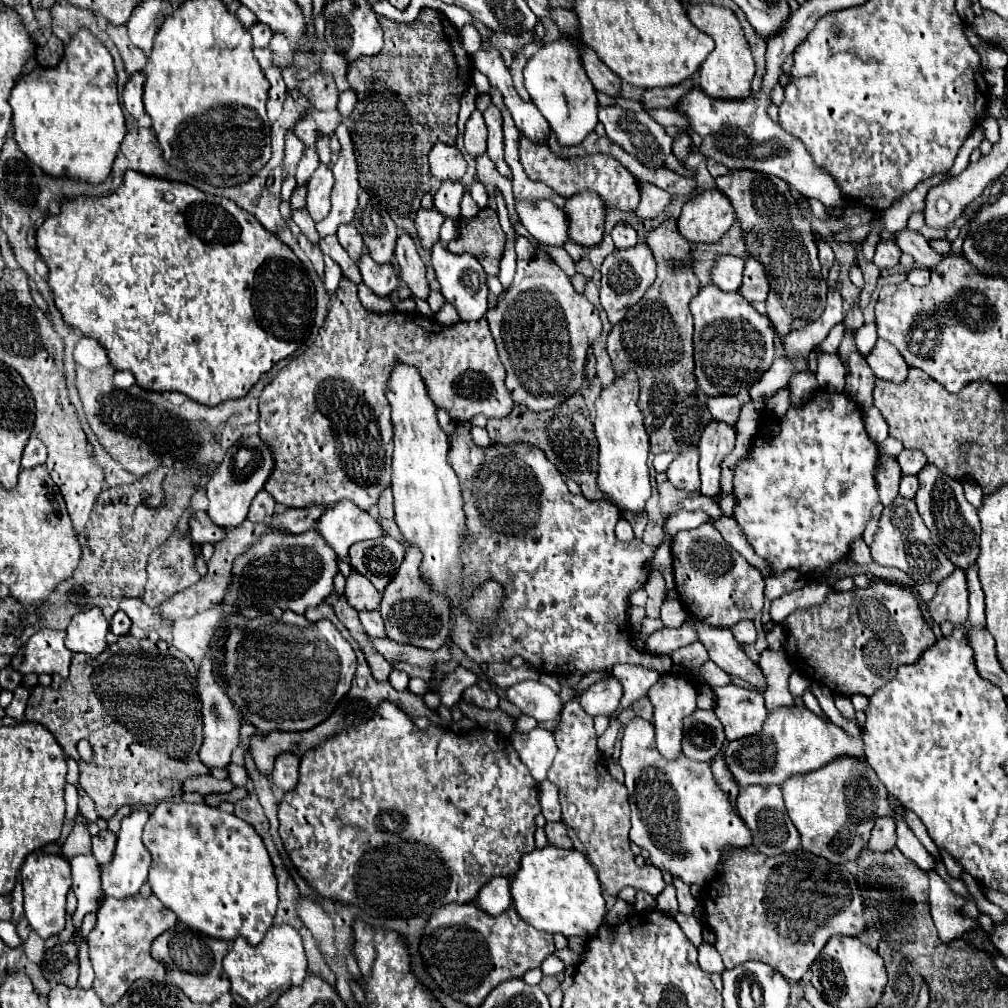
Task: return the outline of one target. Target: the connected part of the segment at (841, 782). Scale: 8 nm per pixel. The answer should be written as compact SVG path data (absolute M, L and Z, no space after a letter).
M838 760L816 772L788 778L782 784L786 812L802 838L802 848L822 856L834 864L854 862L870 838L870 830L878 816L892 816L886 806L886 788L862 762Z

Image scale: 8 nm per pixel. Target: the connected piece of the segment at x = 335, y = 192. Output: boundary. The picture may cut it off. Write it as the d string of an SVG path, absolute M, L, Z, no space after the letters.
M340 124L334 130L334 136L340 140L338 160L336 164L332 164L336 184L332 188L332 210L322 222L316 224L316 230L320 234L336 234L338 226L350 224L354 220L354 212L358 206L360 184L358 184L358 168L350 130L344 124Z

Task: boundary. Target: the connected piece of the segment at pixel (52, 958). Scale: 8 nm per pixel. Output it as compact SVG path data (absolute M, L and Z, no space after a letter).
M58 942L50 950L40 964L44 978L54 984L66 984L68 988L78 986L78 958L76 958L76 944L72 942Z

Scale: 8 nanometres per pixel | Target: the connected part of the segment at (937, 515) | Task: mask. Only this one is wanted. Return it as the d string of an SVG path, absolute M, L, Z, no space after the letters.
M926 464L920 472L918 472L918 480L920 480L920 488L916 492L916 504L918 504L918 512L924 520L924 524L928 526L934 544L944 550L944 554L958 566L958 568L966 568L972 566L978 558L978 550L980 550L980 518L978 518L978 510L966 500L964 496L964 488L960 482L954 482L954 478L946 476L944 472L940 472L934 464Z

